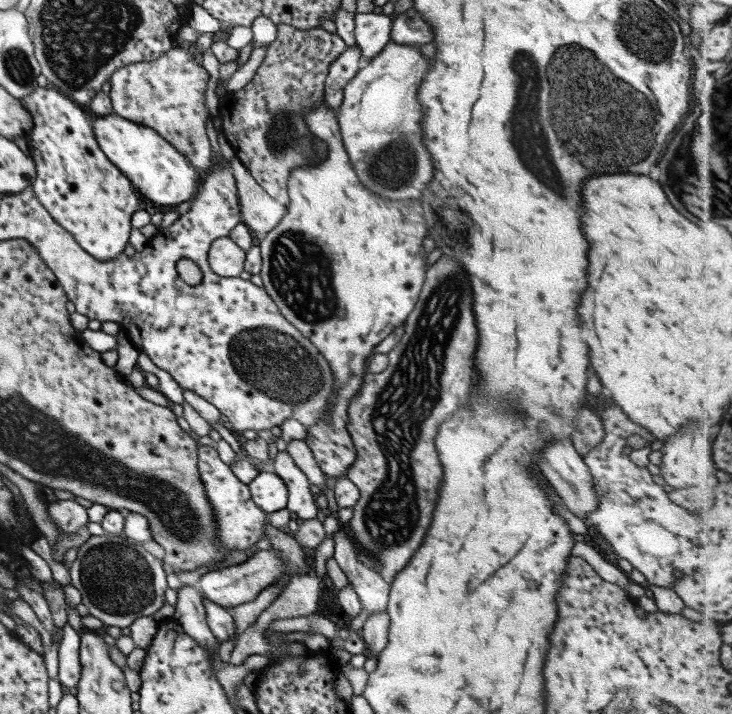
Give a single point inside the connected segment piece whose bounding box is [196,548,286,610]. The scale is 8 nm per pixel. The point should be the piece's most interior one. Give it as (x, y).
(227, 587)

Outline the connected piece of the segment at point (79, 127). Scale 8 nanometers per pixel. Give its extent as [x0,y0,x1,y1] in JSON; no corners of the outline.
[20,86,140,262]

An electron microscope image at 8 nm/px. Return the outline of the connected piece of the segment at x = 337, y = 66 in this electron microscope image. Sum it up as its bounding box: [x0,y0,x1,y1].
[324,45,368,110]

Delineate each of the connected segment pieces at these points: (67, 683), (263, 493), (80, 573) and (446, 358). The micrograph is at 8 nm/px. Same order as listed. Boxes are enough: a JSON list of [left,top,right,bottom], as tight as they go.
[[56,623,80,688],[247,468,288,514],[68,535,166,627],[344,255,477,584]]

